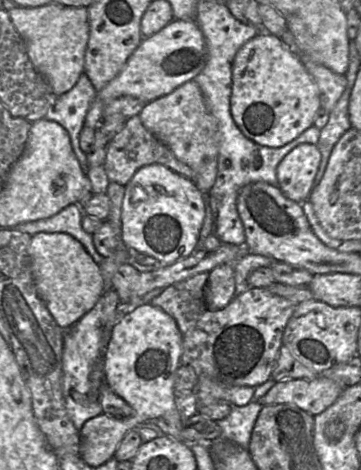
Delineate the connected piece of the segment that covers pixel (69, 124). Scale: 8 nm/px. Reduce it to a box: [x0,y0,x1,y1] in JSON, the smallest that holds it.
[45,73,96,173]

